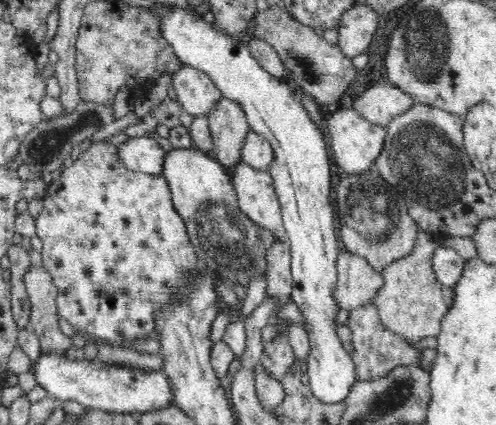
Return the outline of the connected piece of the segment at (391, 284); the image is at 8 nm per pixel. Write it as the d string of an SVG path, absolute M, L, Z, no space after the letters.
M418 228L414 250L406 256L393 260L384 268L384 286L373 299L380 323L386 331L409 343L438 336L440 332L438 322L440 316L446 312L446 302L440 290L443 284L438 280L431 264L433 252L438 244L437 236Z

